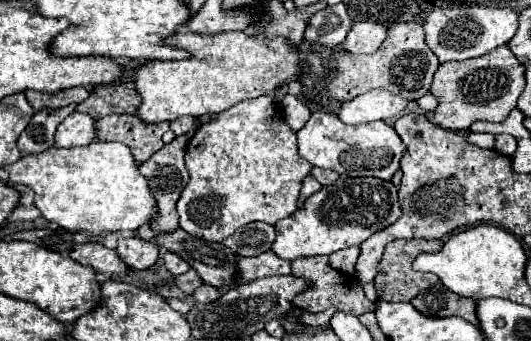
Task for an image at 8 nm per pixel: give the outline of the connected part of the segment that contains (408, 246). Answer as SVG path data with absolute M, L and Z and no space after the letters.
M400 238L400 240L392 240L390 244L386 244L382 260L378 264L378 274L374 278L374 286L378 292L380 300L386 302L410 302L420 290L430 288L434 282L438 282L438 276L434 274L424 274L424 272L414 272L412 262L418 254L426 252L426 250L440 250L442 248L442 240L418 240L418 238Z

